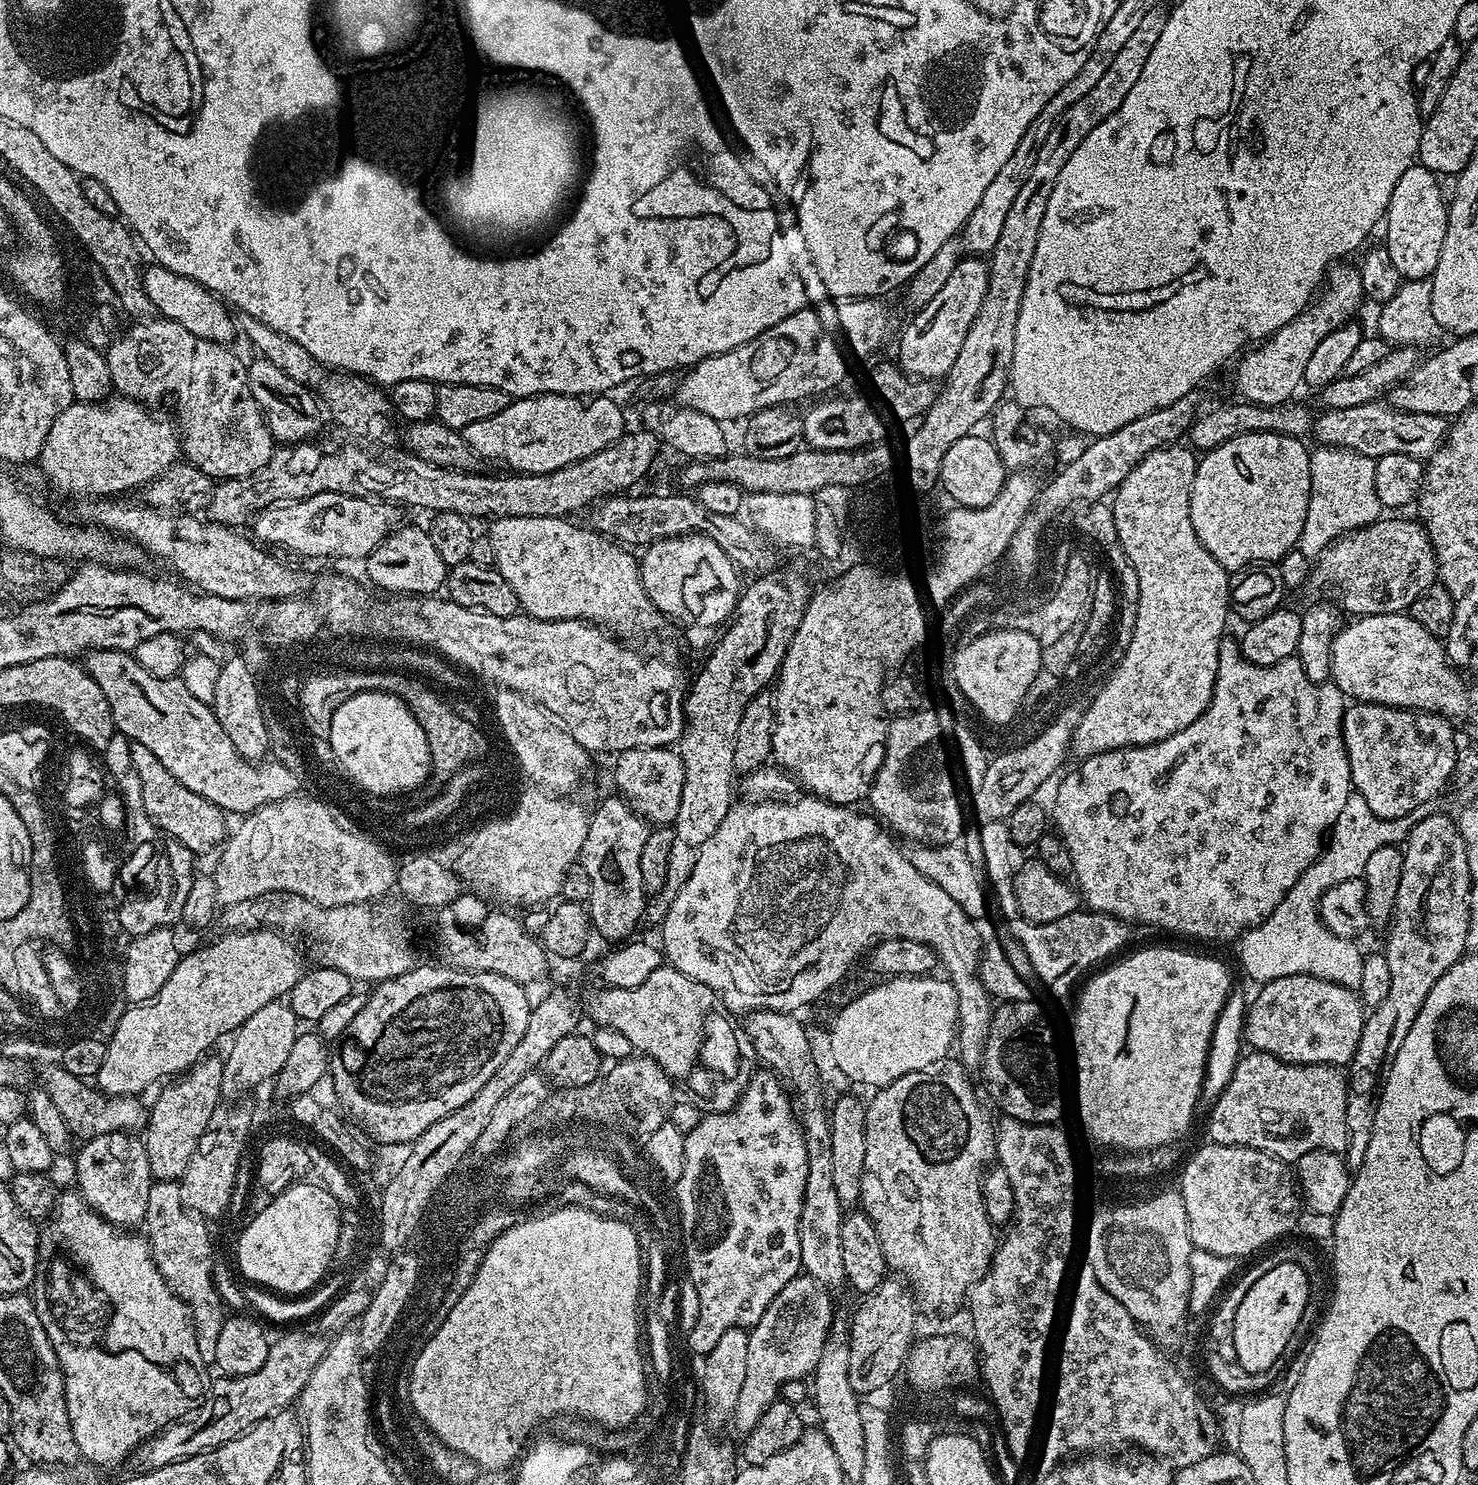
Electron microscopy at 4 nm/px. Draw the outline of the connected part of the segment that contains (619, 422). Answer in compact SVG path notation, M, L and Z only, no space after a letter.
M548 392L544 396L525 396L513 399L506 410L498 410L494 418L482 418L482 422L470 422L470 426L462 429L464 441L480 455L481 461L493 460L501 464L501 469L512 474L531 474L537 472L545 476L559 468L576 464L580 460L590 458L590 454L598 454L598 450L606 450L618 437L624 435L624 412L612 401L608 394L595 396L563 396Z

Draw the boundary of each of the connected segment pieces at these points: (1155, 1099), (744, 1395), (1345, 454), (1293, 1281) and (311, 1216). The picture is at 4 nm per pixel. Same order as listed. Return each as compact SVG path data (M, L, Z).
M1144 948L1141 952L1126 957L1121 964L1099 972L1095 973L1097 976L1084 989L1079 989L1080 1001L1076 1004L1076 1040L1080 1043L1080 1056L1084 1059L1085 1070L1088 1071L1088 1089L1080 1100L1080 1120L1084 1123L1085 1130L1098 1143L1109 1144L1109 1149L1119 1150L1124 1154L1146 1153L1164 1145L1175 1145L1175 1140L1191 1126L1192 1119L1196 1116L1196 1108L1198 1109L1200 1104L1211 1036L1224 1003L1234 988L1234 982L1228 977L1228 968L1212 956L1199 956L1196 952L1183 952L1180 948Z
M795 1276L778 1290L778 1298L766 1306L766 1314L752 1325L746 1346L746 1376L742 1378L742 1390L731 1415L740 1434L751 1430L762 1410L778 1399L784 1384L804 1380L815 1372L830 1338L828 1331L832 1328L832 1300L828 1296L831 1295L811 1276Z
M1320 446L1310 455L1310 506L1298 549L1315 561L1339 536L1365 528L1381 519L1382 505L1376 493L1376 460L1348 448Z
M1293 1261L1282 1262L1274 1270L1266 1270L1266 1274L1254 1286L1250 1286L1250 1290L1246 1290L1246 1298L1242 1298L1242 1306L1238 1306L1238 1314L1234 1318L1235 1349L1238 1350L1238 1362L1242 1362L1242 1370L1268 1374L1283 1358L1284 1351L1291 1346L1292 1339L1304 1320L1304 1311L1308 1308L1308 1279L1310 1273L1302 1265Z
M315 1186L312 1190L298 1190L287 1194L280 1192L255 1213L256 1217L241 1230L240 1237L236 1240L234 1264L245 1281L277 1294L307 1294L320 1283L316 1276L324 1276L329 1271L326 1258L332 1252L334 1242L334 1211L340 1207L337 1197L328 1196L329 1189L325 1188Z

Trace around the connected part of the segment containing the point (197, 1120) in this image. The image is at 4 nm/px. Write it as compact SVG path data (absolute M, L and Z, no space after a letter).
M205 1055L179 1078L165 1083L159 1089L161 1092L157 1094L156 1101L150 1104L142 1139L150 1158L150 1170L156 1180L179 1181L186 1166L190 1166L190 1158L194 1158L194 1150L211 1124L212 1115L218 1110L219 1104L216 1103L222 1100L220 1091L224 1061L219 1055L212 1055Z

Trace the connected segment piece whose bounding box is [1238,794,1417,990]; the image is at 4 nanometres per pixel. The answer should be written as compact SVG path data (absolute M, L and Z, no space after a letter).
M1355 794L1346 798L1346 806L1342 806L1342 814L1338 814L1338 822L1332 828L1324 851L1306 869L1302 878L1294 882L1286 898L1278 902L1274 914L1239 937L1240 964L1245 974L1257 980L1260 986L1269 984L1274 978L1313 976L1353 990L1359 989L1365 953L1360 952L1355 939L1334 934L1324 925L1320 917L1320 899L1330 886L1363 877L1370 854L1374 854L1378 846L1399 845L1407 841L1416 821L1415 815L1393 820L1378 818L1378 814L1366 806L1366 798Z

